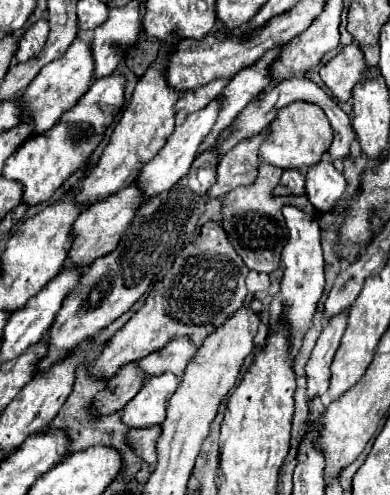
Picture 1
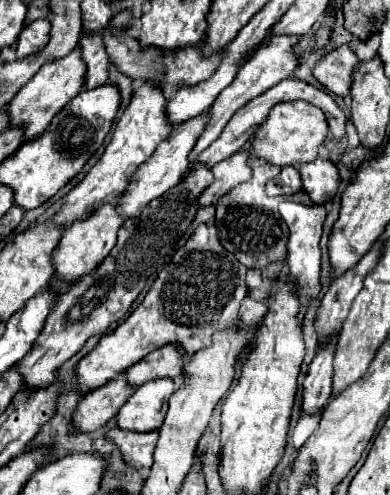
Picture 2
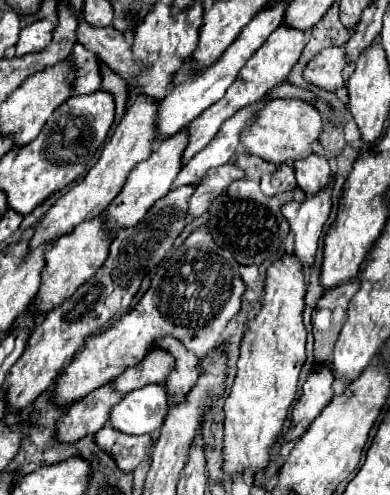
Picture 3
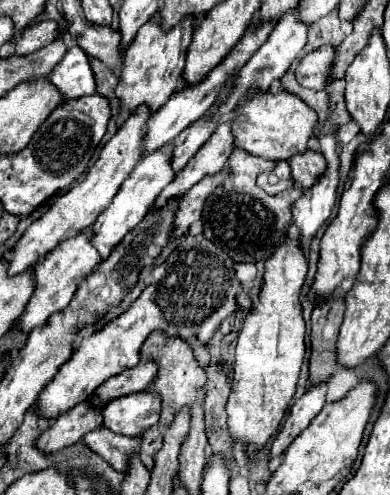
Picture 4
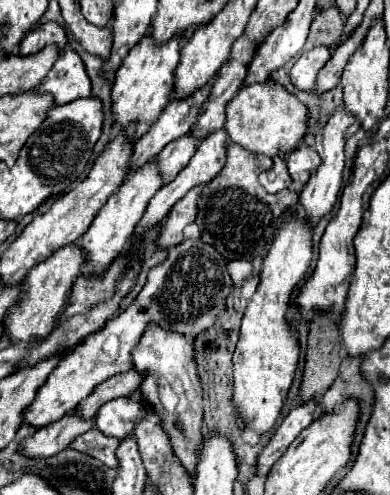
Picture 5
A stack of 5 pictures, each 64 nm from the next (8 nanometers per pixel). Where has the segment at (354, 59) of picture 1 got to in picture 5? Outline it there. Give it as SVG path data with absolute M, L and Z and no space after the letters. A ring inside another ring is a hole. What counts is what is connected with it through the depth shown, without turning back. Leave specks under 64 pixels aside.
M316 46L314 50L304 52L290 70L292 84L300 90L314 90L316 88L316 76L320 72L320 68L324 68L328 58L330 58L328 46Z

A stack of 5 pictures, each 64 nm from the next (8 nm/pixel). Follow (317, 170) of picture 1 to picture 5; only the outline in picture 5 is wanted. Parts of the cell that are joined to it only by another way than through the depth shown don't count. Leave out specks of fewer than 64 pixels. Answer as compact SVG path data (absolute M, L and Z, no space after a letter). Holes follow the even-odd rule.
M302 144L302 148L296 148L288 154L286 164L292 180L306 184L310 180L310 174L320 166L320 156L314 148Z

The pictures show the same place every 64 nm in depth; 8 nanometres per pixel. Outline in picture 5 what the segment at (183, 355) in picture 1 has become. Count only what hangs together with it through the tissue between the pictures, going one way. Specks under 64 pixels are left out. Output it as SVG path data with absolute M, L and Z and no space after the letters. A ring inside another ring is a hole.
M136 368L124 372L124 374L116 374L108 380L104 380L102 384L96 386L96 390L78 404L76 410L80 410L78 414L82 418L94 418L98 408L114 398L120 398L120 396L132 396L134 392L138 392L138 386L140 386L140 380L144 376L140 376L140 372L136 372Z

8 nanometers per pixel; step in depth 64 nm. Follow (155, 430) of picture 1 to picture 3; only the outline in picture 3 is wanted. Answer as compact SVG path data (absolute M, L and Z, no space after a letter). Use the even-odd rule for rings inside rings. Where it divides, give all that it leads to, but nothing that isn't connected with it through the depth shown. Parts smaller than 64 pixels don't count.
M112 426L100 428L94 434L94 440L116 460L118 468L124 472L132 472L134 468L138 468L146 460L152 446L156 444L152 434L128 436L124 432L116 432Z

